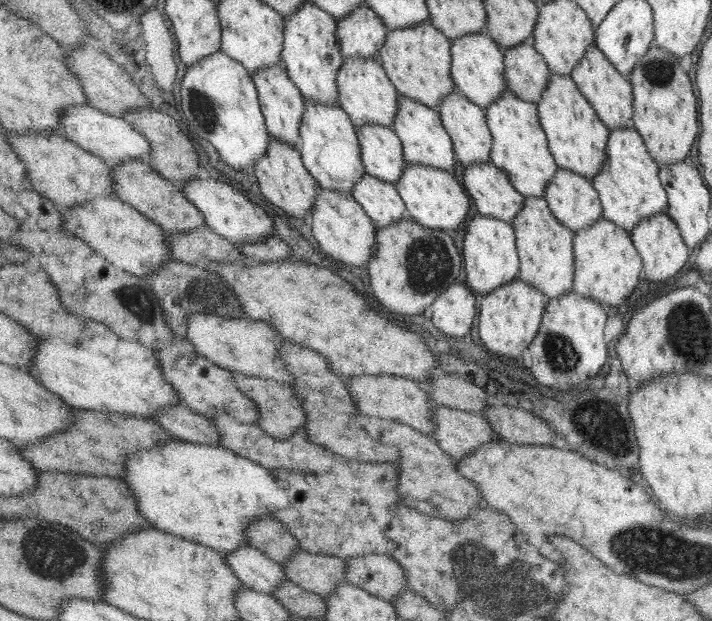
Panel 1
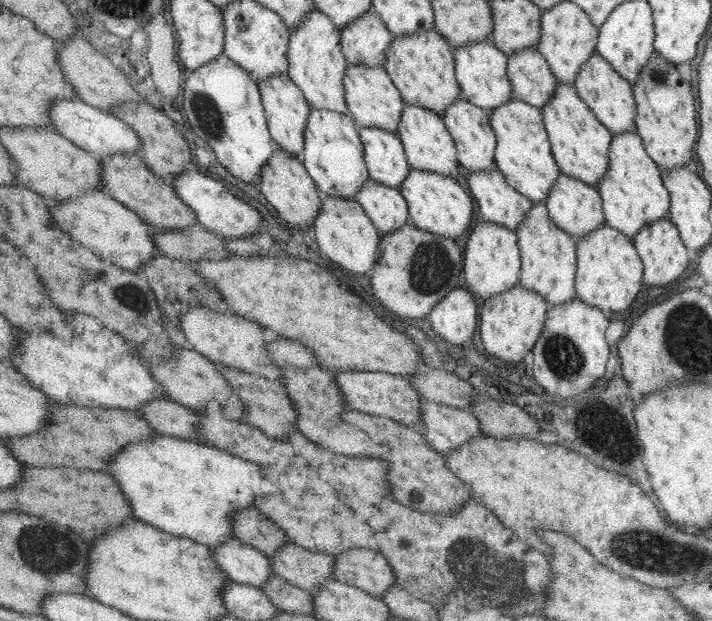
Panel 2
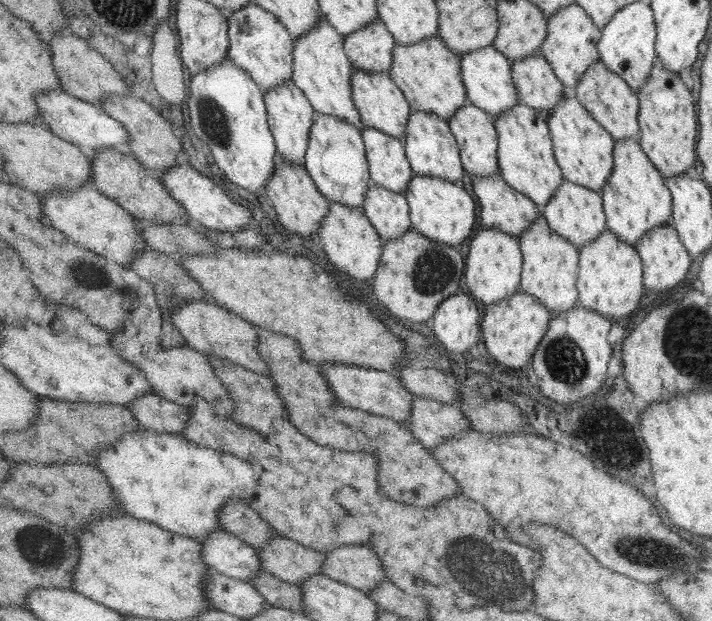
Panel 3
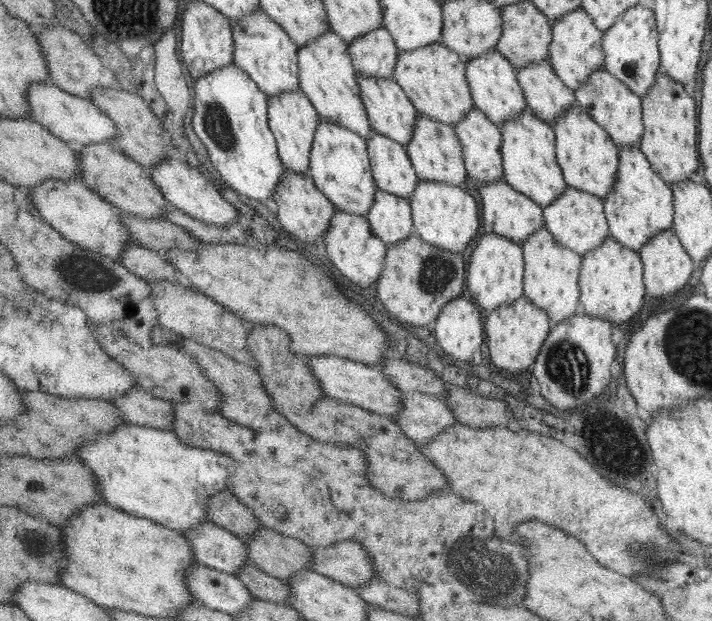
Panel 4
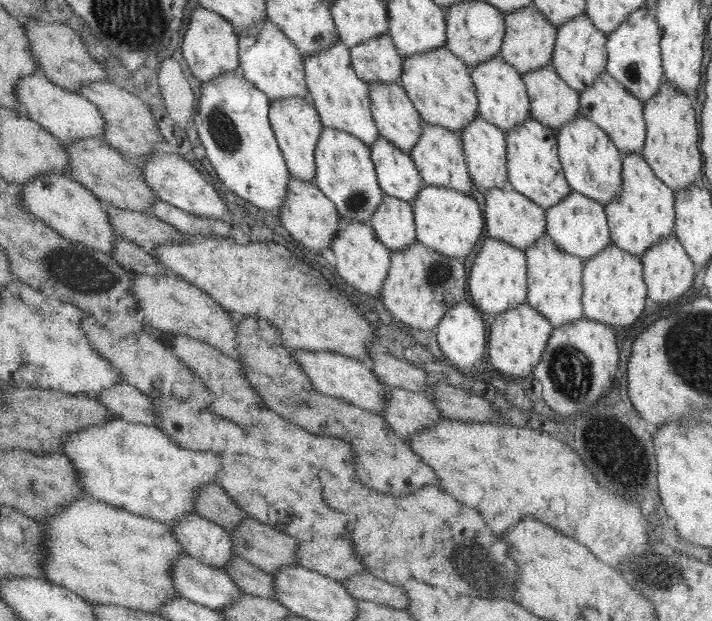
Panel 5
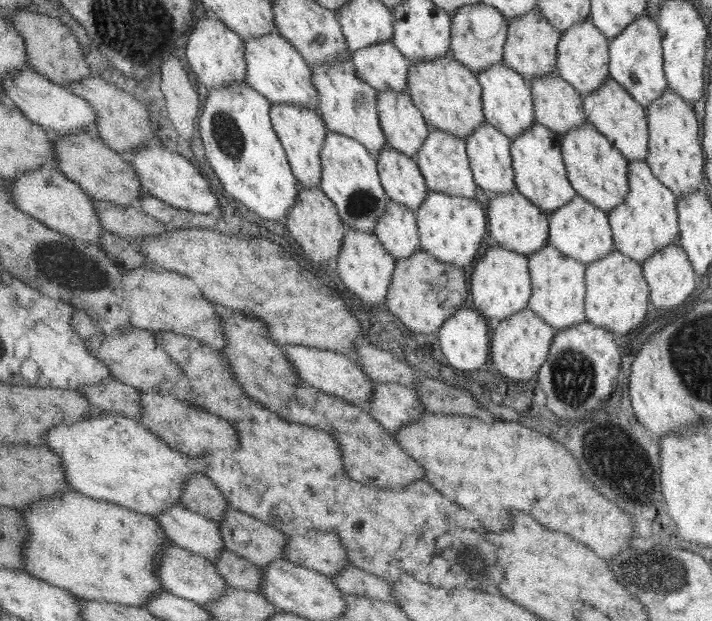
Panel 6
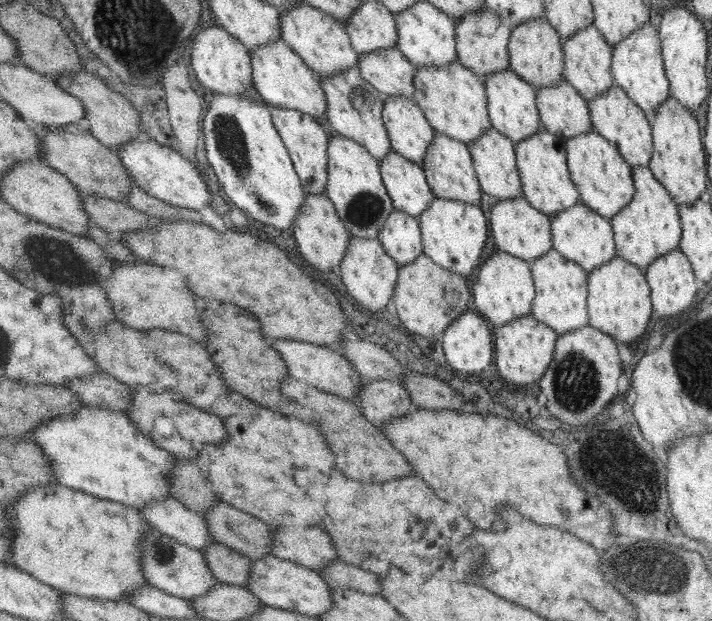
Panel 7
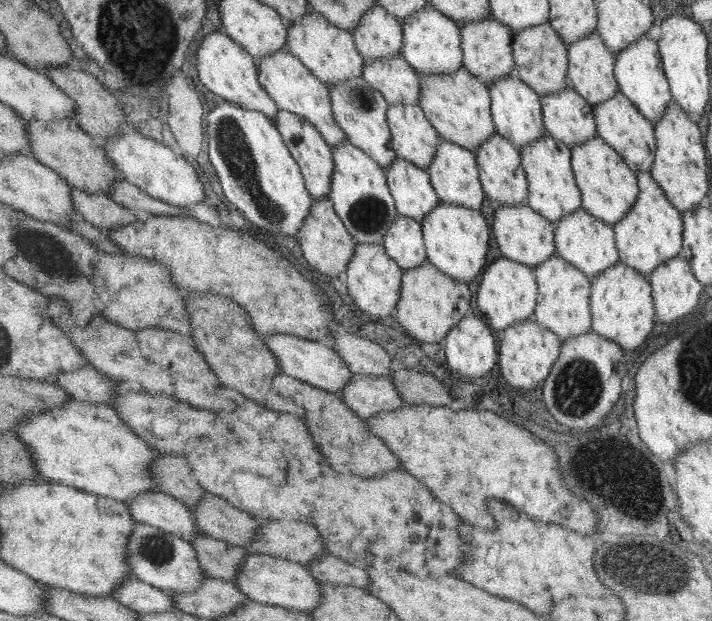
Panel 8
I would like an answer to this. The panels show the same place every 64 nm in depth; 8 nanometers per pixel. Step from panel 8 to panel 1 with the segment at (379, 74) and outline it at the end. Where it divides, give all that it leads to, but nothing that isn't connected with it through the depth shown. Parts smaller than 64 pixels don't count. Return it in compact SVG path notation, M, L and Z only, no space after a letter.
M367 3L338 22L339 46L343 56L378 60L390 30Z

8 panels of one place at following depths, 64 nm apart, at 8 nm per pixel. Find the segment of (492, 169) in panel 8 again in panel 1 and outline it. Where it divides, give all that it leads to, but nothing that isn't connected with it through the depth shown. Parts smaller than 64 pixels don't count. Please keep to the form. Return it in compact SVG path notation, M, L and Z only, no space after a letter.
M458 89L438 104L437 110L442 115L443 124L454 141L455 156L464 166L489 162L494 137L491 135L490 125L487 123L487 111L475 102L468 100Z

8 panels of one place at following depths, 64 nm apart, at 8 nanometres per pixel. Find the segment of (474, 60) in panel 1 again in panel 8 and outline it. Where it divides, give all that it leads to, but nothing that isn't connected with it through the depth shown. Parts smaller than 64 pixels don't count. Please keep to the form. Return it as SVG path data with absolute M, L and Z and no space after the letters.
M509 75L490 86L491 112L495 129L500 136L507 137L517 148L524 148L548 135L543 121L543 103L539 93L516 75Z

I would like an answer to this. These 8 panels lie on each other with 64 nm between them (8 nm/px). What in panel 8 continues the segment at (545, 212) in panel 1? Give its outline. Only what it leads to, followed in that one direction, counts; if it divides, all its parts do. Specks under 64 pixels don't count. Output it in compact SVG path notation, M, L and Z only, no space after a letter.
M554 254L538 267L534 267L535 276L539 280L539 305L535 309L534 319L544 328L556 333L564 341L592 331L591 328L591 280L575 265L564 257Z

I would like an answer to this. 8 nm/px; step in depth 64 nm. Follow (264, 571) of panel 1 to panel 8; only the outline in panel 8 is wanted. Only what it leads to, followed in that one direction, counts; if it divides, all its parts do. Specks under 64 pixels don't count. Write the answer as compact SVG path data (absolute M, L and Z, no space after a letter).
M146 491L124 503L131 509L137 522L163 529L190 544L200 533L190 508L169 494Z

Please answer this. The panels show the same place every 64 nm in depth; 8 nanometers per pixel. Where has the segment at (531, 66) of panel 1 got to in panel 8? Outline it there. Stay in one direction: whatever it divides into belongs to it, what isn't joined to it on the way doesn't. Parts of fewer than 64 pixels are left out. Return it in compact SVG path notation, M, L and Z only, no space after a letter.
M570 85L556 94L546 94L542 97L543 121L548 134L556 137L562 144L571 149L578 144L584 144L596 136L596 122L592 116L592 106L584 100L583 96L575 91Z

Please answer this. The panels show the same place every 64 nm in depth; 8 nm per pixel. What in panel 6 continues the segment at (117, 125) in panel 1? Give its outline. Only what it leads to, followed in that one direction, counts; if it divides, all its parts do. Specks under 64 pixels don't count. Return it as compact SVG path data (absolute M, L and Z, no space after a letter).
M30 66L14 71L4 79L4 94L11 105L16 106L28 120L48 130L53 136L70 135L80 131L95 132L99 114L90 101L75 96L70 88L56 84Z

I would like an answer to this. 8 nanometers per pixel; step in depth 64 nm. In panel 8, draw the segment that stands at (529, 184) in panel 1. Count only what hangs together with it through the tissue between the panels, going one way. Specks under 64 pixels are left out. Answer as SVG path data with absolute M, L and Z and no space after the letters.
M548 134L519 150L524 172L527 172L527 180L530 182L530 194L526 204L555 224L572 212L578 211L582 206L582 193L571 165L571 148Z

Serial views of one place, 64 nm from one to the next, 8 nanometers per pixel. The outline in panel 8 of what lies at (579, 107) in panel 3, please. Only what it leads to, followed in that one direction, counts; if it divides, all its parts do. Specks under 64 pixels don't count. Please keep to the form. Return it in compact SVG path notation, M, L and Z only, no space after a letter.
M594 136L592 140L574 146L571 149L571 157L575 179L578 181L582 193L582 207L592 216L614 226L638 202L639 192L641 191L638 174L627 164L622 154L616 152L600 136Z

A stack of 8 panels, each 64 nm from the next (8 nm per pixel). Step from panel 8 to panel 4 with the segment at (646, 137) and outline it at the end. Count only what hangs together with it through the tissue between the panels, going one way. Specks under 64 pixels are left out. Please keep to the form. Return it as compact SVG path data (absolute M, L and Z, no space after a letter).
M603 67L590 76L589 82L584 87L574 91L576 103L607 130L618 146L639 146L646 130L643 125L642 98L623 84L619 77Z

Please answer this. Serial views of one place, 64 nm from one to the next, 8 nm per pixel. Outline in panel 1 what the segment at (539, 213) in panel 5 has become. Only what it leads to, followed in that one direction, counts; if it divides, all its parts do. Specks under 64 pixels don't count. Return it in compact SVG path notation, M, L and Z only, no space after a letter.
M492 162L464 167L464 188L471 193L477 213L507 221L508 224L526 206L526 197L511 183L503 169Z

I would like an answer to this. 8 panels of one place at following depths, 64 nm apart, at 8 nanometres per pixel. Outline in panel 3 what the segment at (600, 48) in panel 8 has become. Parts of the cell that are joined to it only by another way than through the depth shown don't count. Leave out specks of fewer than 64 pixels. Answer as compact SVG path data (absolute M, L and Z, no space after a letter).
M578 4L560 8L556 14L547 16L548 36L541 53L550 63L555 75L568 90L573 91L592 64L601 60L598 44L602 29L592 20L591 15Z

